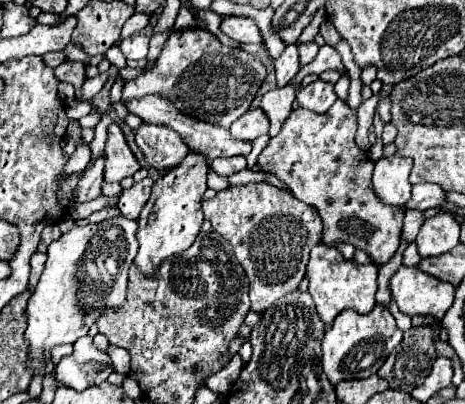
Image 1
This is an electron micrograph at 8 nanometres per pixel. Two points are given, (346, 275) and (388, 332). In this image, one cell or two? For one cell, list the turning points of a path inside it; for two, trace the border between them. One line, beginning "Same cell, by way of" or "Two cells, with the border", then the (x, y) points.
Two cells, with the border (327, 327), (334, 323), (334, 320), (342, 310), (352, 309), (360, 314), (367, 314), (377, 304)

